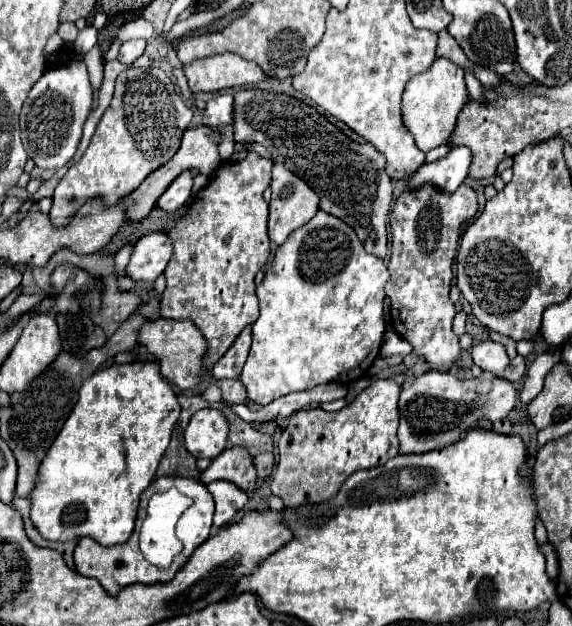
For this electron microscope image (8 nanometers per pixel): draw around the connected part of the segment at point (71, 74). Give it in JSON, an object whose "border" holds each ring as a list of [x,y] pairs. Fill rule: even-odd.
{"border":[[[73,58],[65,66],[47,70],[31,88],[21,110],[21,138],[29,158],[43,170],[57,170],[69,164],[81,140],[83,124],[91,112],[93,88],[83,58]]]}

